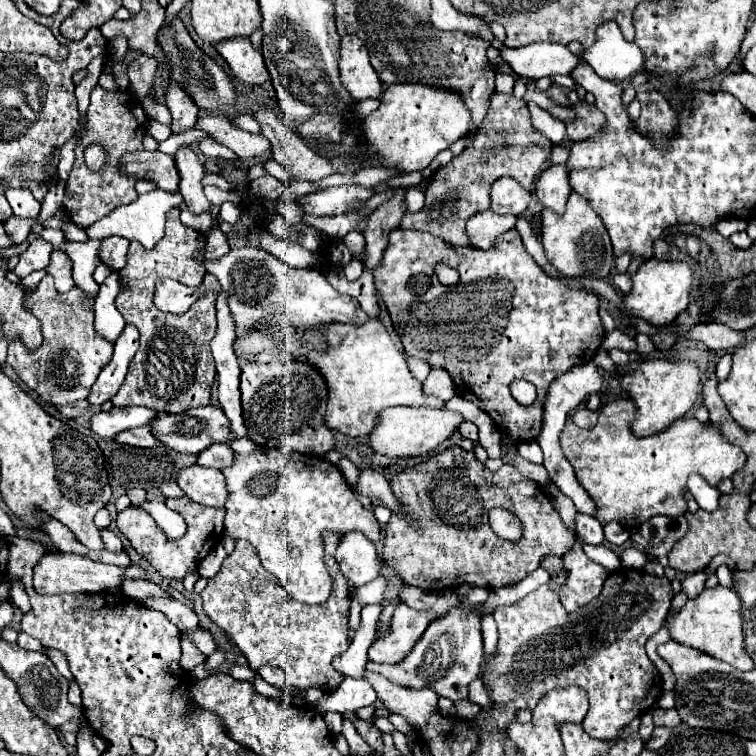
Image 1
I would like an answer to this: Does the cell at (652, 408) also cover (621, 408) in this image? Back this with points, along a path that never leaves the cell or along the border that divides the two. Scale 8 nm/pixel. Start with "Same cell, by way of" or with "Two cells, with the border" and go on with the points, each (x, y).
Two cells, with the border (629, 397), (632, 398), (632, 401), (634, 401), (636, 406), (636, 414), (632, 426), (630, 427), (630, 429), (632, 429), (632, 433), (636, 436)

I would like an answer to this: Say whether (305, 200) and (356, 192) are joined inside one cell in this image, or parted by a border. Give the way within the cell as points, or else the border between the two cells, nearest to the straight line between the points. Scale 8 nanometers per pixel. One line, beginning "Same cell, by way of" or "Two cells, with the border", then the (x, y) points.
Same cell, by way of (352, 193)

